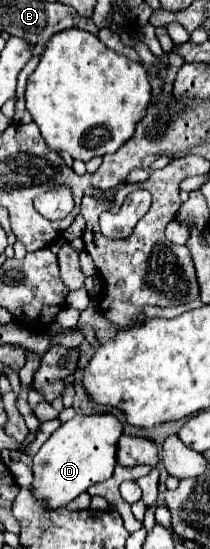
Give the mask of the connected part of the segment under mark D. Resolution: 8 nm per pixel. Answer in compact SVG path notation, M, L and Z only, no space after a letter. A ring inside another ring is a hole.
M113 414L73 416L55 430L41 450L33 456L31 494L37 502L45 502L47 510L57 510L75 500L89 486L113 476L117 464L117 440L121 438L121 422Z

